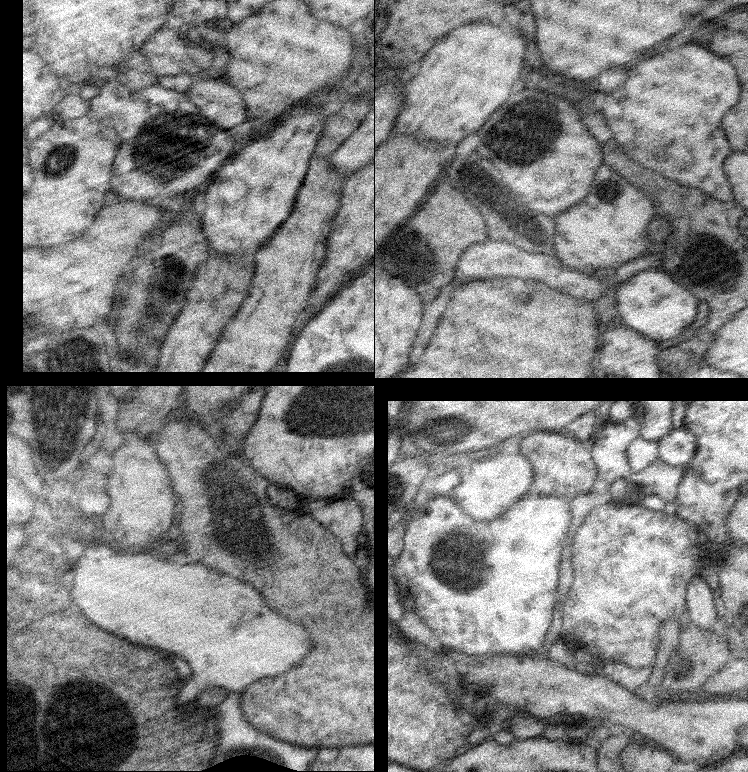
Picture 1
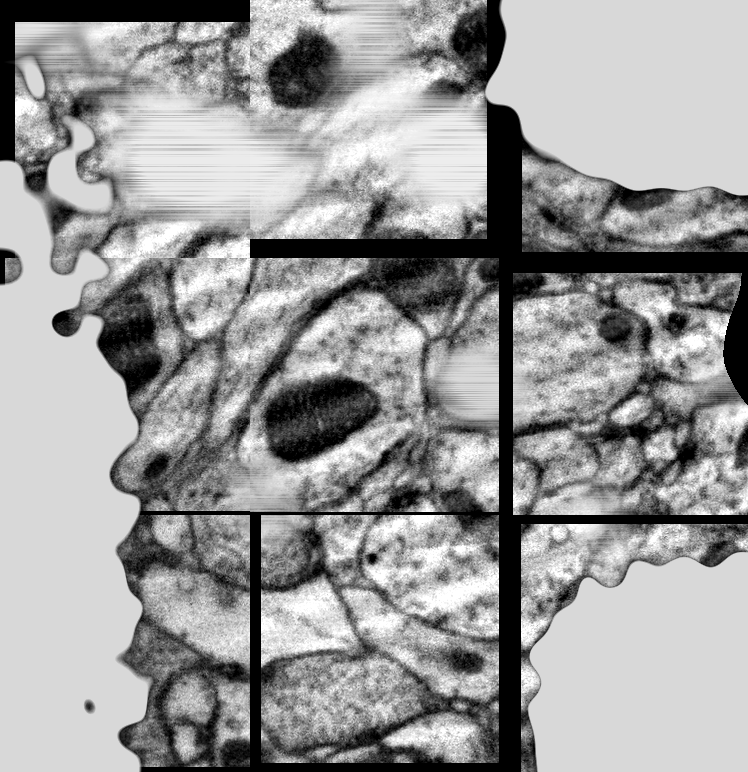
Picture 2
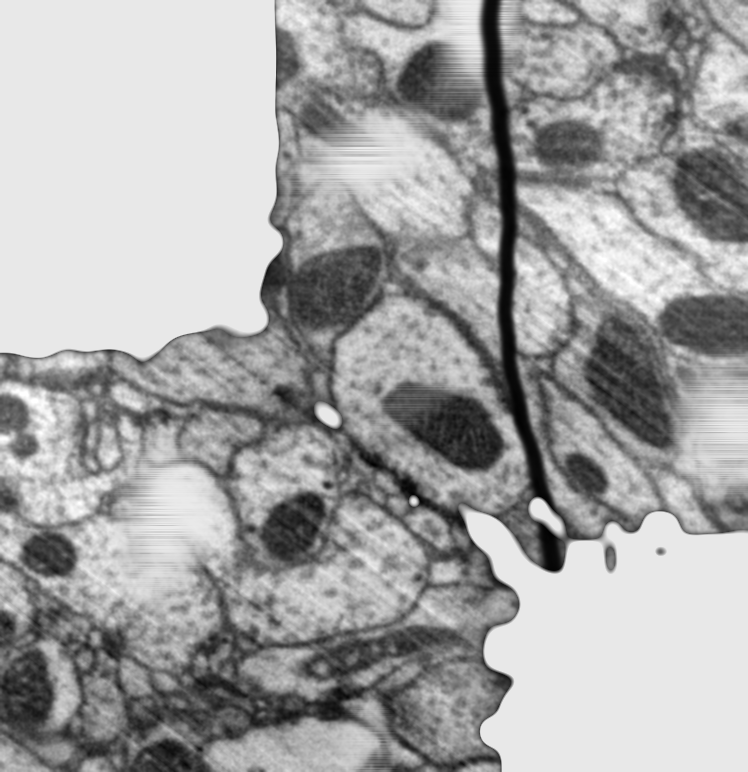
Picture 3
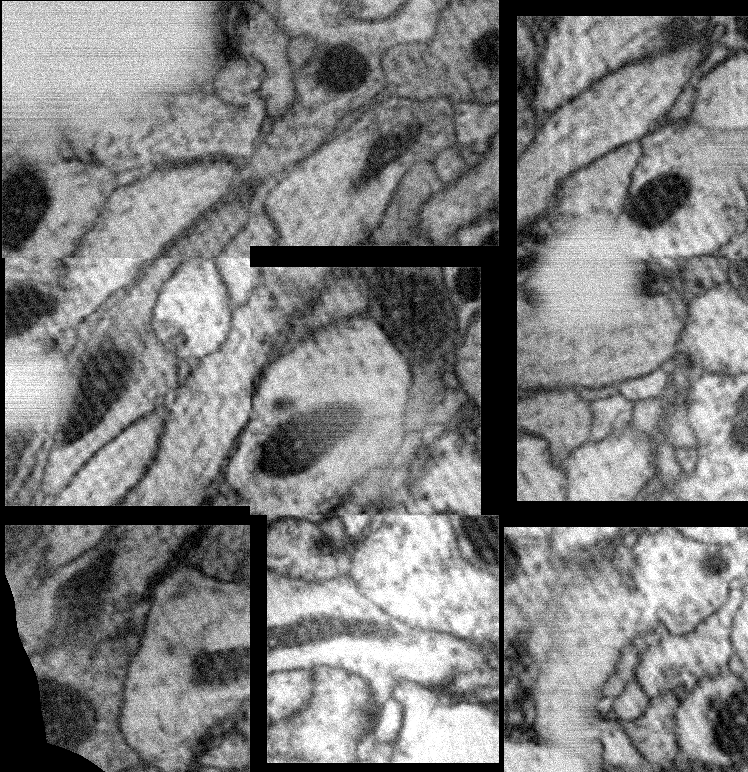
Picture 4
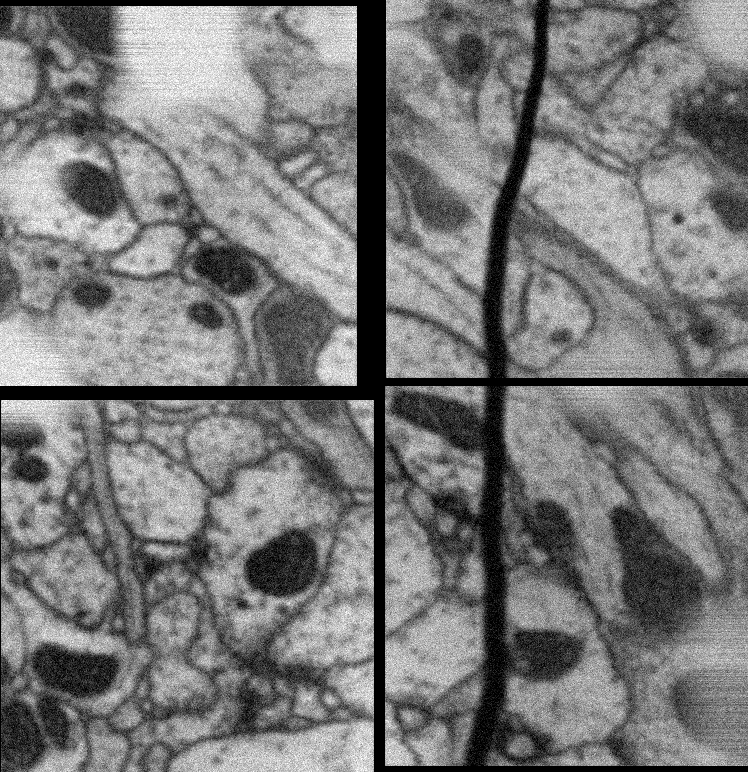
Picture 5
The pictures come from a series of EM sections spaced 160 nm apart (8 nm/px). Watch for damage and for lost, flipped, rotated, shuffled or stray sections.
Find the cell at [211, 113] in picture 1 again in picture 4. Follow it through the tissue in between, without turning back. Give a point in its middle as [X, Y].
[240, 83]

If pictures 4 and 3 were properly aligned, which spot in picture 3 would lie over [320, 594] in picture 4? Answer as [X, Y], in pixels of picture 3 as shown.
[468, 602]

